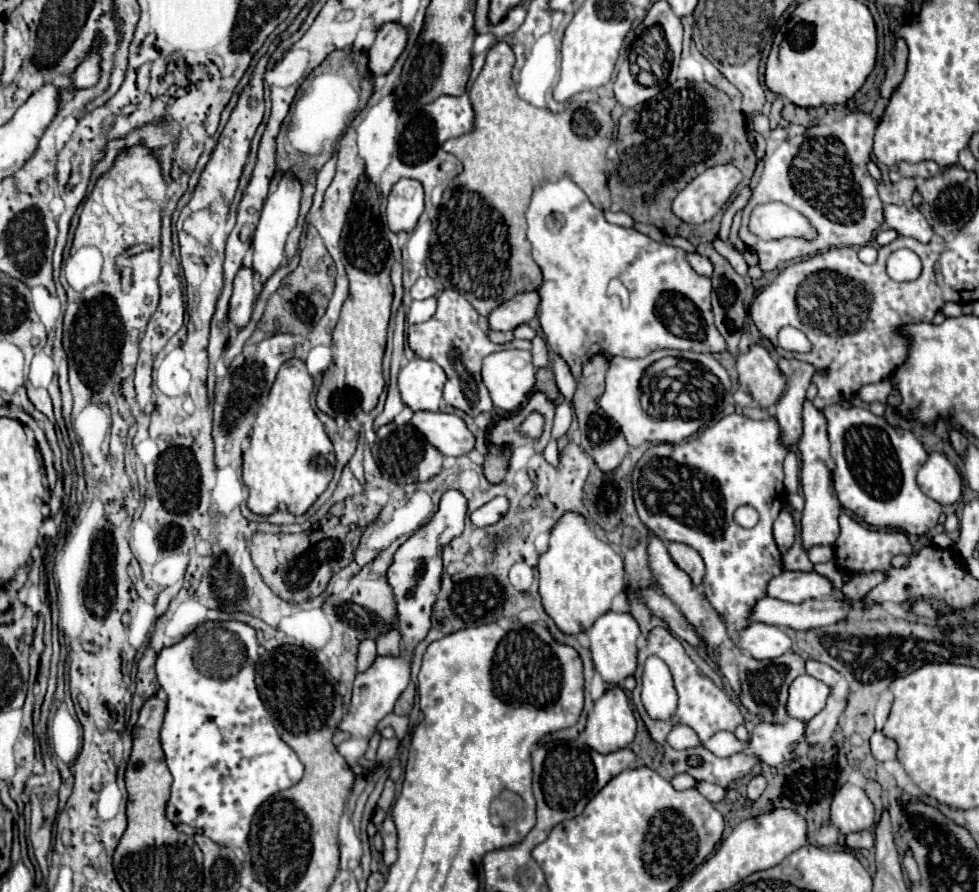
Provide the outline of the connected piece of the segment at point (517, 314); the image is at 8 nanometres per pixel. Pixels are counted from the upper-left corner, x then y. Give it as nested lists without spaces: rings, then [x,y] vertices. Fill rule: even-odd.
[[[521,292],[511,300],[503,302],[495,308],[489,318],[487,326],[493,330],[515,330],[521,324],[527,324],[539,308],[539,294],[537,292]]]

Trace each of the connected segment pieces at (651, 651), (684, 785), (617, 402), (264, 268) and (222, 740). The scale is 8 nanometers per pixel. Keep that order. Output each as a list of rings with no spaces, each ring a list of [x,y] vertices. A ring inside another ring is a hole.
[[[653,628],[647,636],[647,644],[639,650],[639,666],[637,666],[637,672],[635,672],[635,680],[637,684],[641,684],[641,676],[643,676],[643,664],[649,656],[659,656],[667,666],[669,670],[673,672],[673,678],[675,678],[675,688],[679,692],[679,706],[677,706],[677,712],[675,712],[675,720],[673,722],[679,722],[679,724],[687,724],[691,726],[701,740],[709,740],[715,732],[719,730],[727,730],[727,732],[735,732],[735,728],[739,724],[745,724],[743,720],[743,714],[739,710],[739,706],[719,688],[715,686],[715,682],[711,678],[707,678],[697,666],[695,662],[687,656],[683,644],[667,630],[667,628]]]
[[[679,774],[679,776],[675,776],[671,780],[671,784],[673,784],[675,790],[689,790],[689,788],[693,788],[697,784],[697,780],[693,776],[689,776],[689,774]]]
[[[657,350],[657,352],[651,352],[647,358],[641,358],[641,360],[633,360],[633,358],[621,358],[621,356],[615,356],[609,360],[609,372],[607,372],[607,386],[605,386],[605,392],[603,396],[599,398],[599,406],[605,410],[607,416],[611,416],[621,432],[625,434],[629,446],[641,446],[643,442],[681,442],[689,436],[693,436],[697,430],[699,430],[699,420],[685,420],[685,418],[665,418],[665,420],[655,420],[651,416],[647,416],[641,408],[641,402],[639,402],[639,380],[643,376],[643,372],[659,358],[663,356],[675,356],[675,358],[687,358],[685,352],[679,352],[679,350]]]
[[[291,174],[281,176],[279,182],[277,182],[277,188],[265,200],[265,206],[263,206],[263,212],[261,212],[261,220],[259,220],[257,230],[253,234],[253,264],[251,264],[253,274],[259,278],[261,284],[265,284],[283,262],[283,250],[285,250],[287,236],[297,224],[299,200],[301,200],[301,184]]]
[[[205,622],[201,624],[193,634],[185,636],[179,644],[171,646],[171,648],[163,648],[163,652],[159,654],[157,658],[157,680],[161,684],[161,688],[167,692],[169,700],[167,700],[167,714],[165,714],[165,722],[163,722],[163,728],[161,728],[161,746],[165,750],[165,758],[167,758],[167,766],[173,774],[173,786],[171,786],[171,798],[169,798],[169,804],[167,804],[167,816],[173,824],[189,824],[193,828],[201,828],[211,840],[215,840],[217,844],[227,844],[227,846],[237,846],[245,858],[249,860],[249,828],[251,828],[251,820],[253,820],[253,814],[257,812],[257,808],[269,798],[273,796],[275,792],[279,790],[285,790],[285,788],[291,788],[293,784],[297,784],[301,778],[303,778],[303,764],[299,762],[297,754],[279,738],[275,726],[273,726],[273,720],[269,716],[269,712],[265,710],[259,694],[257,694],[257,688],[255,688],[255,662],[259,660],[259,644],[257,644],[257,636],[255,636],[255,630],[243,622]]]

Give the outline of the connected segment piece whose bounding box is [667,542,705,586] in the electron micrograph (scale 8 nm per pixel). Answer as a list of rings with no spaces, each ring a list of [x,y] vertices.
[[[669,542],[667,550],[671,552],[671,560],[675,560],[675,564],[679,564],[679,568],[683,568],[687,576],[691,576],[691,582],[699,586],[705,576],[705,564],[701,556],[691,546],[679,544],[679,542]]]

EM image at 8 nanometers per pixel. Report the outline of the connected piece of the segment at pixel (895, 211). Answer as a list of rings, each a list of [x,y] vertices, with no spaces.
[[[885,206],[885,222],[899,236],[911,236],[923,244],[933,238],[933,228],[925,220],[925,216],[913,206]]]

